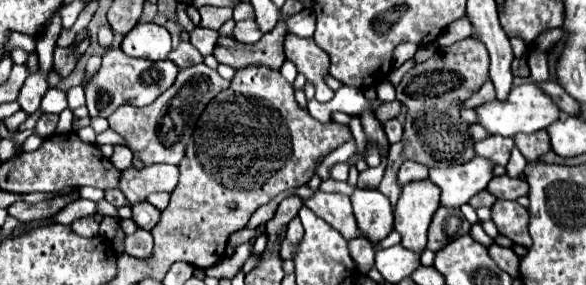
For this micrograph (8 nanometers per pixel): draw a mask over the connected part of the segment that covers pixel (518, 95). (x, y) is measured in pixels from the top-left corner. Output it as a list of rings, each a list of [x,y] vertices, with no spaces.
[[[522,83],[512,89],[512,95],[508,97],[508,103],[500,103],[498,99],[484,103],[482,107],[476,107],[478,123],[488,129],[490,135],[502,135],[502,137],[514,137],[516,133],[534,133],[540,129],[546,129],[552,121],[560,117],[558,105],[536,85],[536,83]]]

